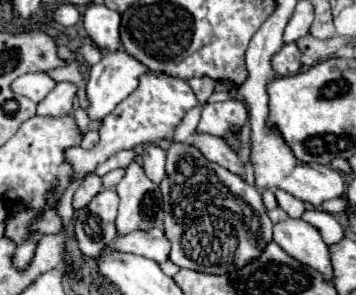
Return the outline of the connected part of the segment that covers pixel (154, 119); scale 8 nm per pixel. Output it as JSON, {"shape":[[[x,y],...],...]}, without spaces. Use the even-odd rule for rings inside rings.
{"shape":[[[154,72],[142,74],[142,78],[138,82],[138,90],[134,90],[134,94],[130,94],[130,98],[122,100],[116,106],[116,110],[110,112],[102,120],[98,144],[90,150],[82,150],[80,146],[74,146],[64,154],[64,160],[72,168],[70,182],[82,180],[88,172],[94,172],[98,164],[106,162],[110,156],[114,156],[120,150],[132,148],[142,142],[156,142],[162,138],[172,138],[174,128],[180,124],[182,116],[196,104],[198,104],[198,100],[186,80],[166,76],[166,74],[154,74]]]}

